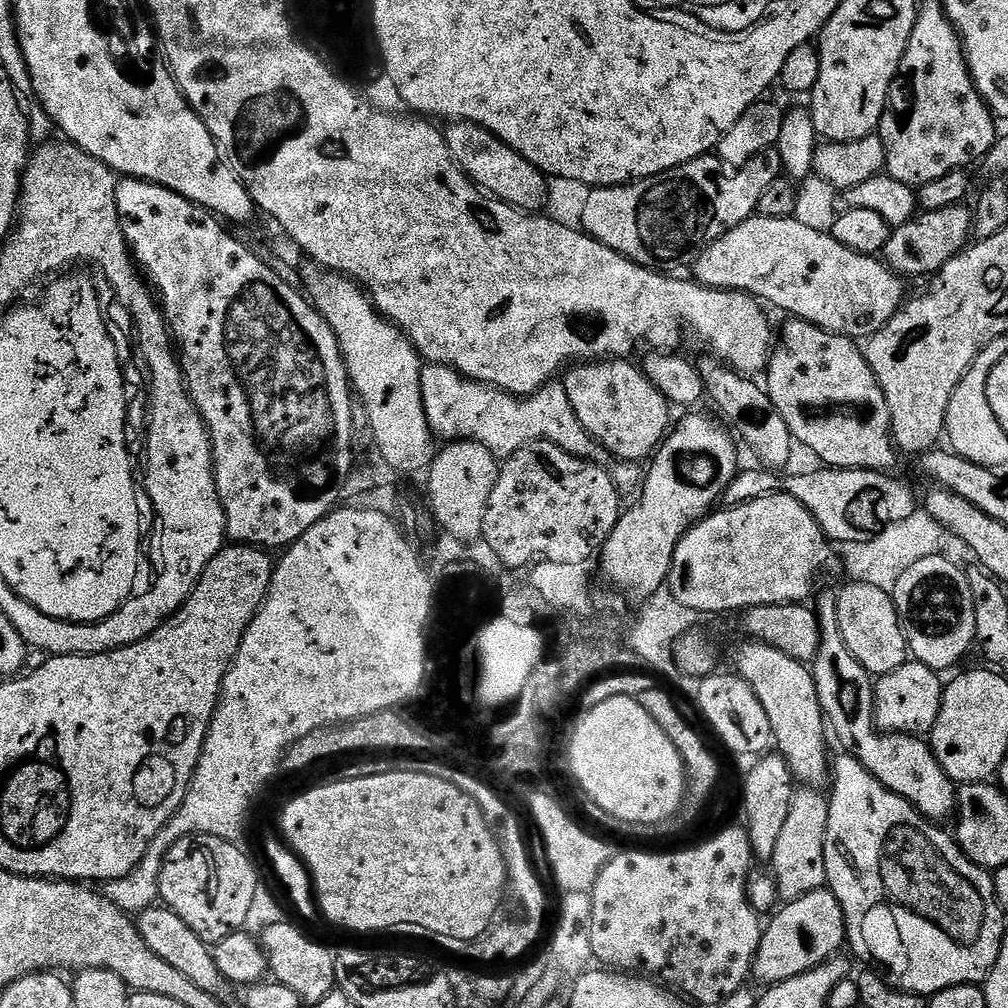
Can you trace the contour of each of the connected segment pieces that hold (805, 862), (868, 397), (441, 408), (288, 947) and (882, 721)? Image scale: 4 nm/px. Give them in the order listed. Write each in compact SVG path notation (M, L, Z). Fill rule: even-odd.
M800 786L793 791L790 815L786 818L778 846L774 846L774 858L770 861L770 871L776 877L781 901L796 900L825 887L824 835L828 821L828 796L822 793L809 786Z
M785 319L784 329L779 329L778 339L768 360L766 391L770 402L782 414L782 422L790 430L793 441L809 448L829 468L867 468L885 474L893 471L898 449L891 437L892 419L890 406L886 406L886 394L876 381L867 355L850 336L835 336L805 320Z
M425 363L421 370L421 392L427 424L433 435L444 438L443 441L478 442L497 460L505 460L530 442L546 440L575 456L599 464L607 461L605 449L578 422L559 381L541 385L532 395L512 396L500 388L469 380L446 364Z
M283 922L270 926L258 936L258 939L265 956L268 957L268 972L276 975L273 976L275 983L294 990L294 994L298 994L301 1005L314 1006L322 1002L322 998L326 998L326 994L330 994L336 988L336 952L316 940L311 940L302 929L295 928L290 922Z
M909 662L898 666L898 670L887 672L874 684L874 714L876 726L882 732L897 732L903 736L927 737L938 714L944 697L944 684L941 673L924 664Z

